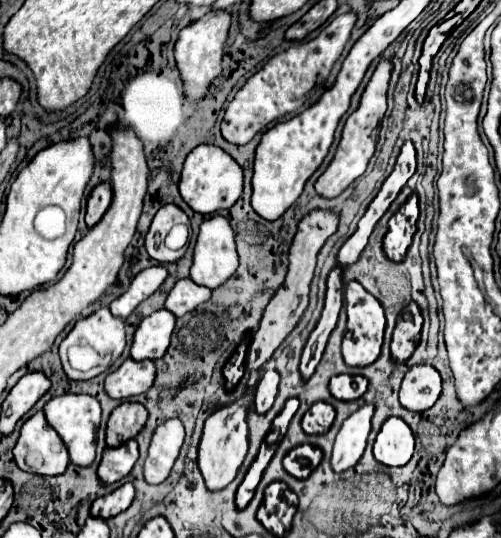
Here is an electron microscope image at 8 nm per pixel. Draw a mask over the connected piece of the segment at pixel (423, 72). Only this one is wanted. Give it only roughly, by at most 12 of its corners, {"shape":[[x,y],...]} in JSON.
{"shape":[[433,27],[418,60],[415,99],[424,103],[433,57],[448,34]]}

